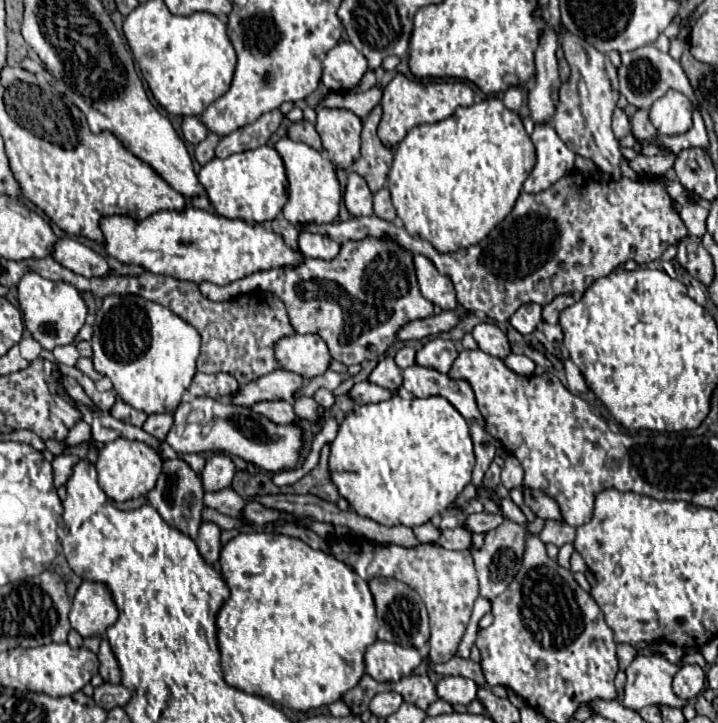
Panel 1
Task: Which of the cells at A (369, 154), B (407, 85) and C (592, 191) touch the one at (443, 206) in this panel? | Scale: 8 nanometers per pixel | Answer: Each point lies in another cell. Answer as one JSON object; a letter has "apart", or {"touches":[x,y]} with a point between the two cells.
{"A":{"touches":[389,168]},"B":{"touches":[432,122]},"C":{"touches":[461,248]}}

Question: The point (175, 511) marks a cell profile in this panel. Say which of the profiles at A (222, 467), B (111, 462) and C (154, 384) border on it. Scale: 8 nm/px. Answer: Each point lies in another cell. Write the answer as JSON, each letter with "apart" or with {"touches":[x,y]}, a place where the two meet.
{"A":{"touches":[202,483]},"B":{"touches":[157,478]},"C":"apart"}

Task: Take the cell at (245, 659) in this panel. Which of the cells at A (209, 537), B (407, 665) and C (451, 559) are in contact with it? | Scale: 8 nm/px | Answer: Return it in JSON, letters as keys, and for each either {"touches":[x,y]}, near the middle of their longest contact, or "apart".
{"A":{"touches":[219,556]},"B":{"touches":[364,655]},"C":{"touches":[347,564]}}

